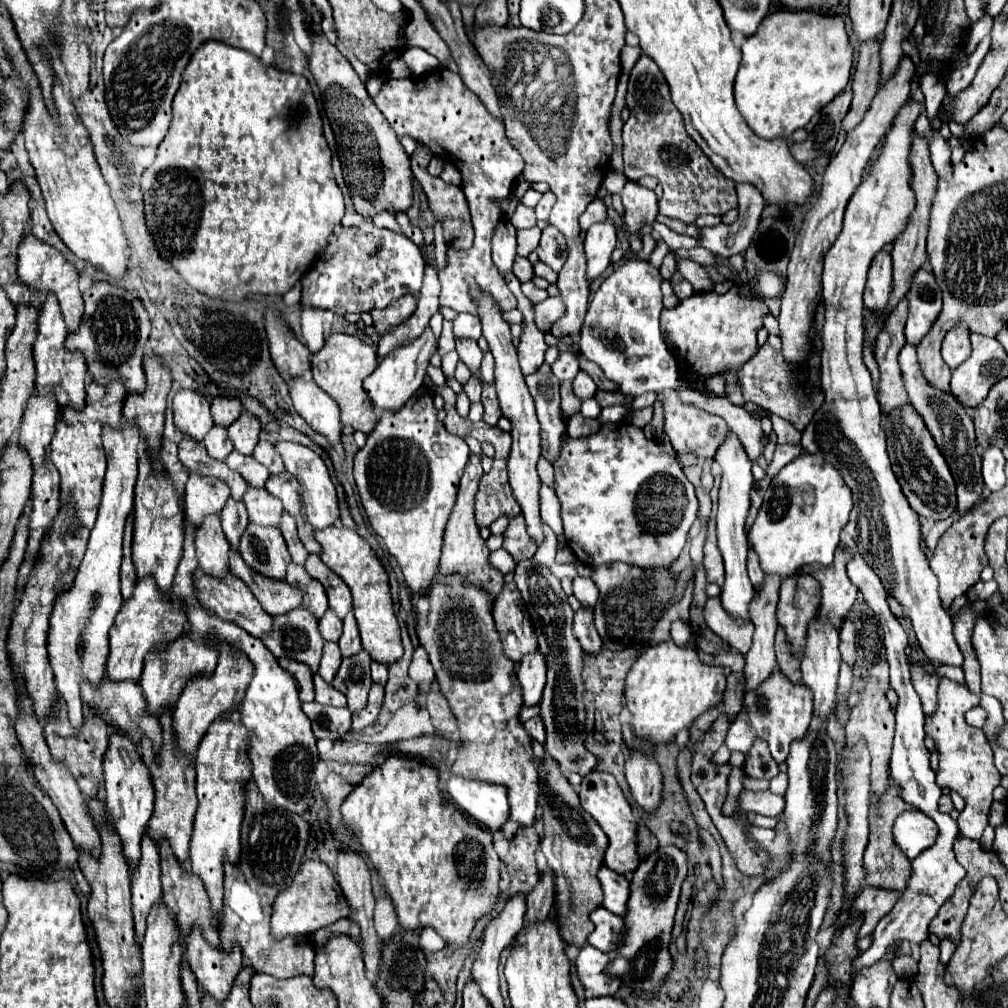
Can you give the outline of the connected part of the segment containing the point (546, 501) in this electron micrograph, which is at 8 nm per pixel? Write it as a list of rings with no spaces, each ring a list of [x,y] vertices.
[[[547,485],[541,487],[541,519],[553,529],[553,533],[557,535],[557,541],[565,541],[563,523],[559,519],[559,499],[555,491]]]

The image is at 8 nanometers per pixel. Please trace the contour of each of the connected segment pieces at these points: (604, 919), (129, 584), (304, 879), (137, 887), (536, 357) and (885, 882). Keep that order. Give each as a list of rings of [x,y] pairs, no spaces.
[[[597,907],[589,915],[589,919],[595,925],[595,929],[593,929],[593,933],[589,933],[587,943],[593,945],[599,951],[605,951],[605,953],[617,949],[619,935],[623,931],[623,917],[617,917],[611,911],[607,911],[603,907]]]
[[[129,515],[125,525],[125,537],[123,537],[123,563],[121,563],[121,593],[123,601],[127,601],[135,587],[135,571],[131,563],[131,541],[133,541],[133,517]]]
[[[317,859],[303,861],[293,883],[275,897],[271,915],[271,935],[275,939],[283,939],[287,935],[309,935],[321,927],[335,923],[345,915],[345,899],[329,867]]]
[[[147,835],[141,843],[141,861],[135,873],[131,873],[131,893],[133,893],[133,919],[135,933],[145,933],[145,919],[153,905],[161,901],[161,867],[159,867],[159,849],[153,839]]]
[[[507,275],[507,285],[513,291],[513,295],[517,297],[517,309],[525,317],[523,333],[521,333],[521,343],[517,347],[517,353],[519,353],[519,365],[521,365],[523,375],[531,375],[531,373],[535,373],[541,367],[545,351],[547,351],[549,345],[545,343],[545,331],[541,331],[535,325],[533,303],[523,295],[515,275]]]
[[[891,783],[891,789],[881,797],[877,811],[871,811],[869,815],[869,825],[871,825],[871,837],[869,837],[869,845],[865,849],[865,883],[869,887],[875,889],[885,889],[885,891],[895,891],[899,893],[899,897],[903,895],[903,891],[907,889],[907,879],[911,877],[911,861],[897,849],[895,841],[893,841],[893,823],[897,819],[899,813],[911,809],[907,803],[903,803],[903,799],[899,799],[897,795],[897,787]]]

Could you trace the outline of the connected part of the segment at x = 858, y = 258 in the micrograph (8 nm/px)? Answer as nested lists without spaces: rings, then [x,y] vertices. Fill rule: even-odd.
[[[909,99],[903,105],[879,147],[875,163],[863,177],[845,209],[843,231],[825,255],[823,299],[827,309],[821,355],[821,387],[825,401],[803,431],[803,449],[807,453],[821,453],[827,463],[837,467],[843,481],[851,489],[853,511],[845,531],[857,543],[859,553],[879,575],[887,591],[907,609],[925,657],[943,665],[961,667],[963,655],[955,643],[951,617],[941,607],[937,595],[937,579],[929,569],[926,554],[921,549],[919,515],[909,507],[891,469],[885,431],[881,429],[881,409],[871,385],[871,373],[861,359],[865,333],[863,291],[869,265],[887,243],[893,243],[897,235],[903,233],[907,219],[915,209],[909,155],[911,143],[915,139],[915,123],[923,111],[925,103],[917,103],[915,99]]]

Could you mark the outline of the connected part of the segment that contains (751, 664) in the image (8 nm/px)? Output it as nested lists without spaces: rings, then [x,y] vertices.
[[[767,575],[763,589],[759,593],[755,593],[755,599],[751,601],[751,621],[755,625],[755,633],[753,633],[753,645],[749,649],[749,653],[745,655],[745,669],[743,669],[743,679],[745,679],[745,693],[747,691],[755,691],[757,687],[761,687],[763,679],[767,679],[771,675],[771,671],[777,669],[775,663],[775,631],[777,631],[777,619],[775,619],[775,605],[779,599],[779,583],[781,579],[775,575]]]

